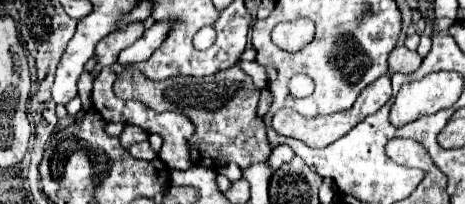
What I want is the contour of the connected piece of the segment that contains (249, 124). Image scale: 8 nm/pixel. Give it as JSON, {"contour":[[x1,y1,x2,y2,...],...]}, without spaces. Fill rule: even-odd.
{"contour":[[236,64,224,72,206,76,202,80,190,76,166,78,162,82,146,80,134,68,126,68,114,82,114,93,123,100,144,100,154,110,174,110,188,116,196,128,190,148,198,150,202,158,210,158,216,166,236,162,242,170,256,162,266,162,272,154,272,144,266,136,264,118,256,114,260,92,256,90,252,78],[226,98,224,102,220,102]]}

